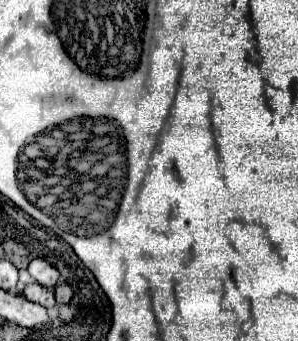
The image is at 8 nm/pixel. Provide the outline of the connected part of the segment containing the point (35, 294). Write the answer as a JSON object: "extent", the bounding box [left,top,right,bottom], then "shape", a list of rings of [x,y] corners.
{"extent":[23,284,55,308],"shape":[[[27,284],[25,290],[23,290],[23,294],[25,294],[27,300],[31,300],[31,302],[35,302],[35,304],[41,304],[41,306],[45,306],[45,308],[53,308],[53,306],[55,306],[55,296],[53,296],[53,292],[51,292],[49,288],[41,286],[41,284]]]}

